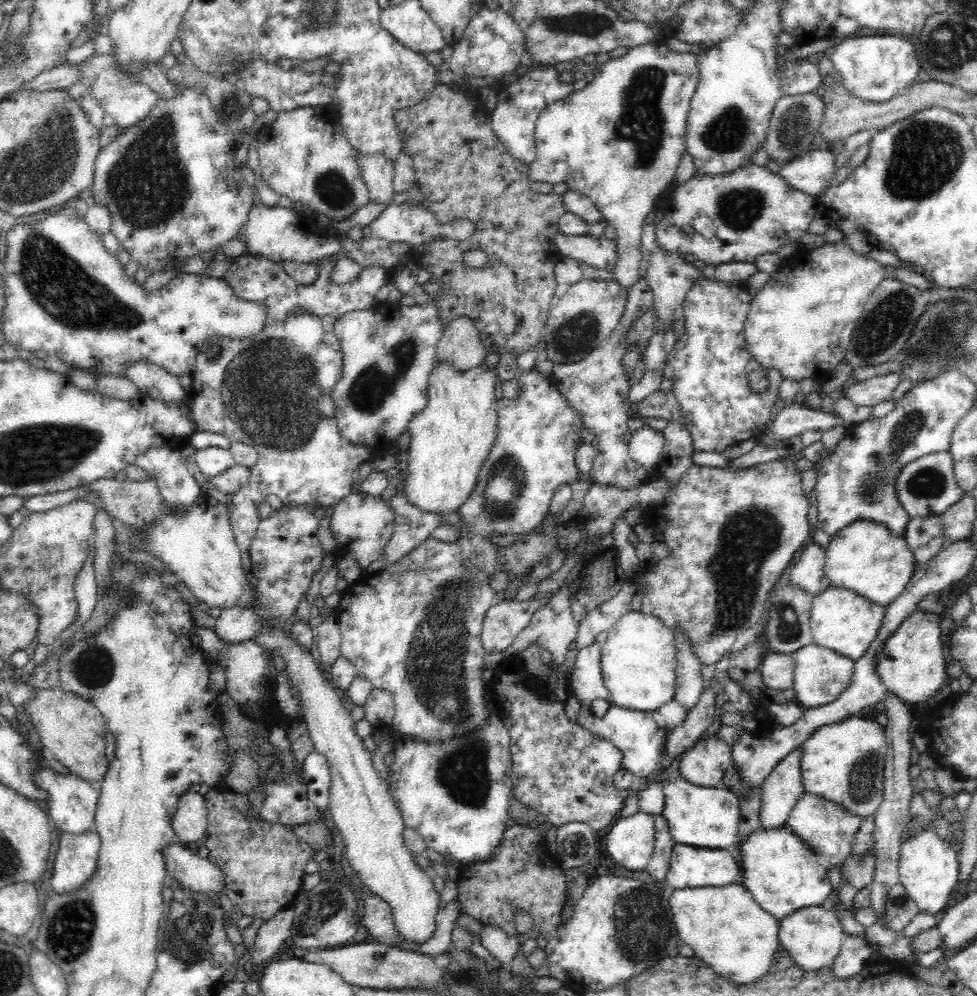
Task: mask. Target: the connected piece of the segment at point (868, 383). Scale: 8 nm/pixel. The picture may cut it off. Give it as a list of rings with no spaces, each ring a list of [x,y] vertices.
[[[896,373],[873,376],[872,378],[853,382],[845,395],[852,405],[873,407],[880,402],[890,399],[892,391],[900,382],[901,375]]]

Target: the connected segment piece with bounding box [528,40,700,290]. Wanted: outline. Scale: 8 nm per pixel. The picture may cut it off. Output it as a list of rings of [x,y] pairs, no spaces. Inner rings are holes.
[[[663,40],[656,43],[648,43],[642,46],[636,46],[628,50],[628,53],[622,58],[615,60],[609,59],[605,64],[598,65],[594,71],[595,78],[582,91],[574,91],[558,102],[550,104],[540,114],[535,126],[535,143],[537,146],[536,156],[529,164],[528,177],[530,182],[546,182],[553,186],[564,183],[568,186],[569,191],[580,192],[585,194],[603,214],[603,218],[616,229],[615,241],[618,245],[618,258],[613,273],[615,281],[620,287],[628,290],[639,279],[638,266],[640,266],[640,235],[644,226],[644,218],[648,212],[653,211],[654,203],[658,200],[660,194],[665,193],[668,187],[673,183],[676,171],[685,153],[685,130],[687,117],[689,114],[692,97],[700,84],[700,72],[698,69],[696,54],[686,52],[679,54],[671,52],[670,48],[665,45]]]

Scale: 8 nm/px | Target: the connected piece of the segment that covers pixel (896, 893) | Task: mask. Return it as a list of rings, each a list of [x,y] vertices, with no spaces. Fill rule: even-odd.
[[[898,883],[888,893],[885,904],[887,928],[902,932],[903,928],[919,913],[918,905],[908,896],[905,886]]]

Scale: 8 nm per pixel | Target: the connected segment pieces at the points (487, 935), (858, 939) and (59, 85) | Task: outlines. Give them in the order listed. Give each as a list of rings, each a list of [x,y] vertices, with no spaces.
[[[483,925],[479,940],[482,946],[502,963],[502,968],[510,970],[512,961],[521,947],[516,936],[508,936],[496,926]]]
[[[846,935],[831,965],[833,975],[838,978],[852,978],[863,970],[872,953],[873,949],[865,936]]]
[[[59,66],[38,74],[32,81],[26,82],[16,91],[68,90],[79,78],[79,70],[74,66]]]

